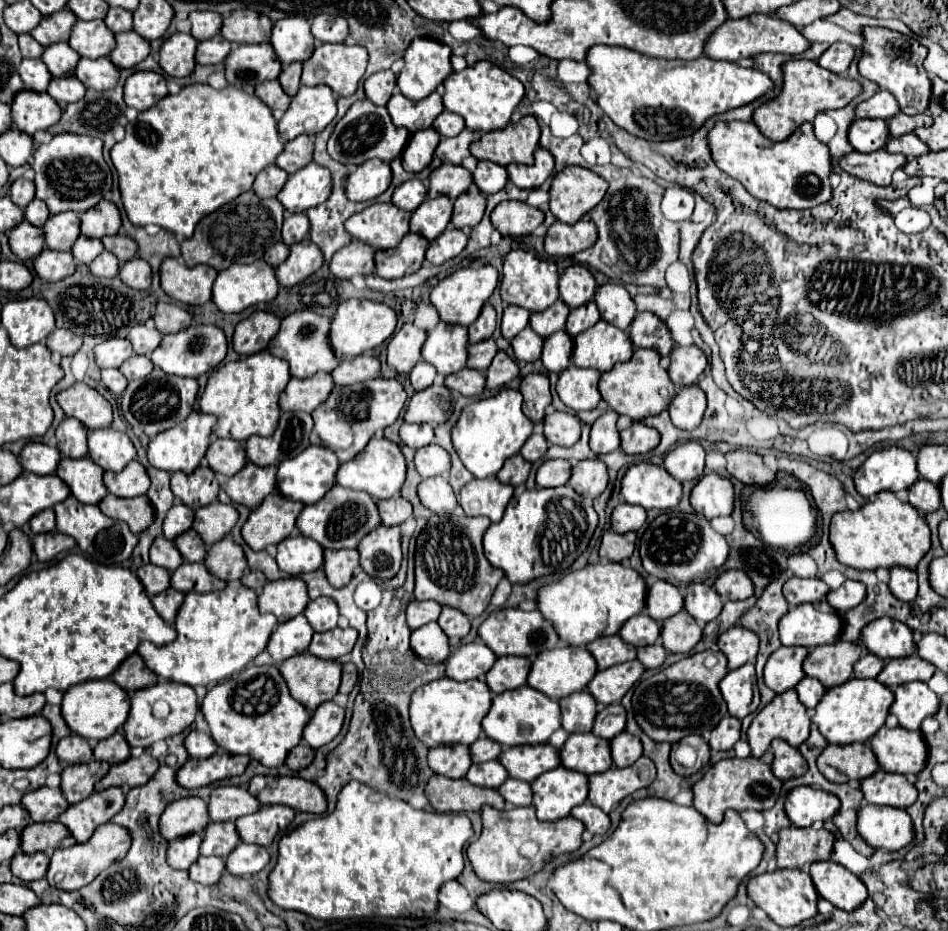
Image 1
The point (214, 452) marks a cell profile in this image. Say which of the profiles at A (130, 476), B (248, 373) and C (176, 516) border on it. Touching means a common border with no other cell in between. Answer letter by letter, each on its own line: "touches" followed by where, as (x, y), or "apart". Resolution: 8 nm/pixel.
A: apart
B: touches (228, 438)
C: apart

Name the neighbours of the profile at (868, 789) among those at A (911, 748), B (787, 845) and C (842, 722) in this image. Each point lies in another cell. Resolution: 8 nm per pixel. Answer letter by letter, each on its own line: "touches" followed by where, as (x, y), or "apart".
A: touches (891, 772)
B: apart
C: apart

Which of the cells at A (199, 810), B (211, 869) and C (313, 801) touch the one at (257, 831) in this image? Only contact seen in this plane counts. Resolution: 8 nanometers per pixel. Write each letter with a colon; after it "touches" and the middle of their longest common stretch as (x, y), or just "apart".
A: apart
B: apart
C: touches (280, 804)

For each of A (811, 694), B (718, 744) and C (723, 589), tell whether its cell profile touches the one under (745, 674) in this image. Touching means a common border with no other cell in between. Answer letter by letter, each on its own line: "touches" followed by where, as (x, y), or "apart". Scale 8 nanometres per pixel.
A: apart
B: touches (734, 716)
C: apart

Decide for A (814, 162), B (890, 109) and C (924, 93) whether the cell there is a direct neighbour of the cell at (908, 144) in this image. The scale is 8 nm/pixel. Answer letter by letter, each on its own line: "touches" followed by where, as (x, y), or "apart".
A: apart
B: apart
C: apart

